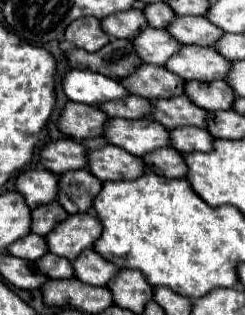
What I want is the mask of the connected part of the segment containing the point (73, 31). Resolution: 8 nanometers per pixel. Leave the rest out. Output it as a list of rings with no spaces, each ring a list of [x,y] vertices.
[[[87,16],[87,18],[75,20],[65,30],[65,40],[73,42],[75,46],[79,46],[79,48],[83,48],[87,52],[95,52],[95,50],[103,48],[109,42],[109,36],[101,30],[99,20],[95,20],[93,16]]]

